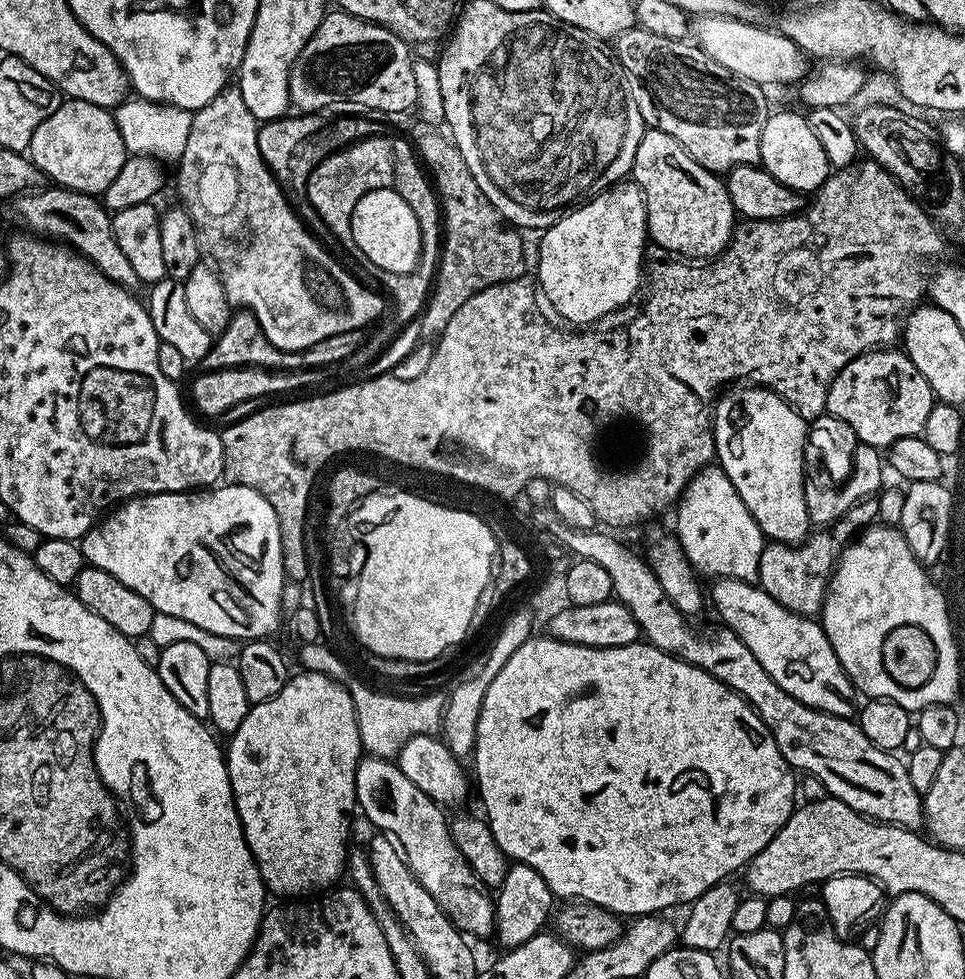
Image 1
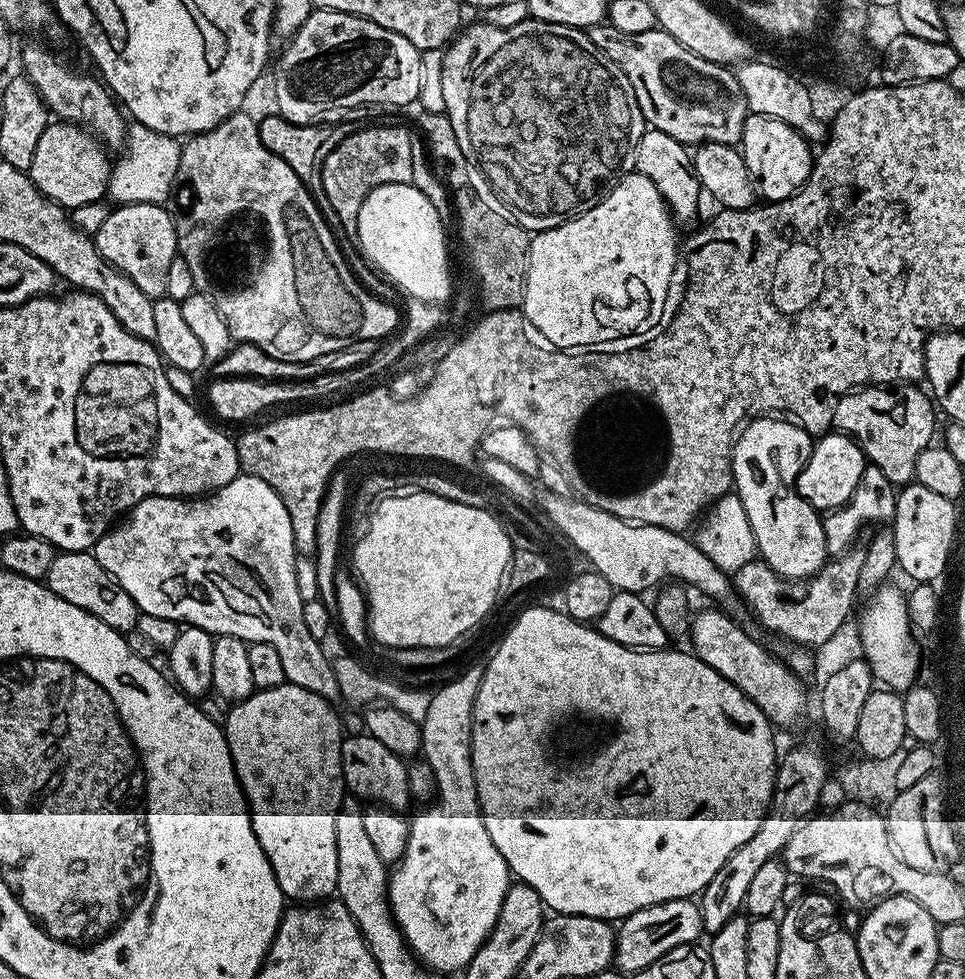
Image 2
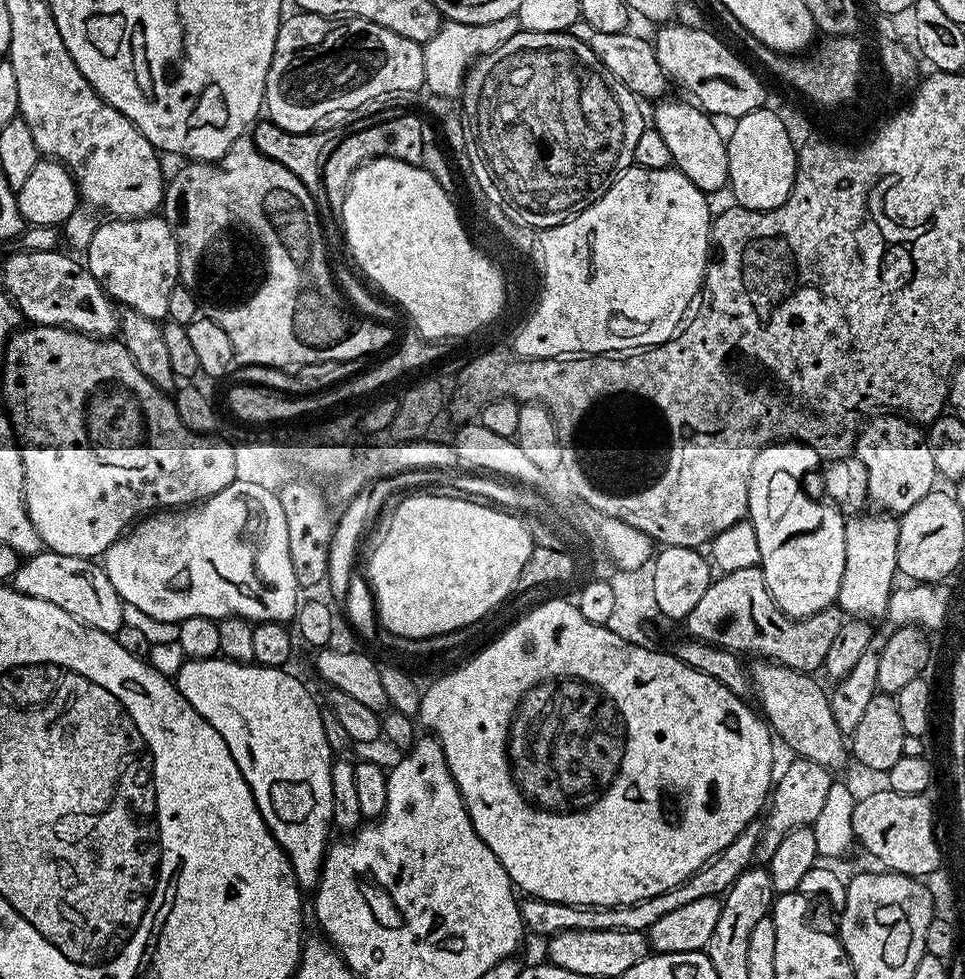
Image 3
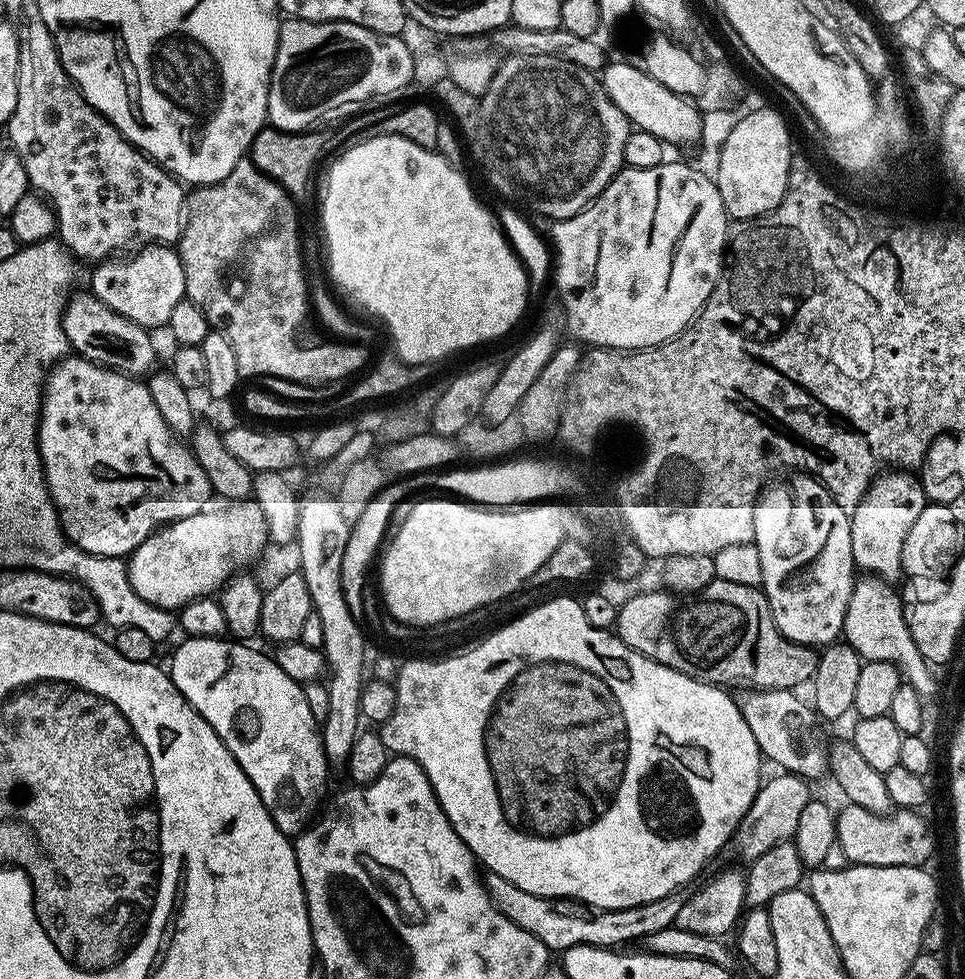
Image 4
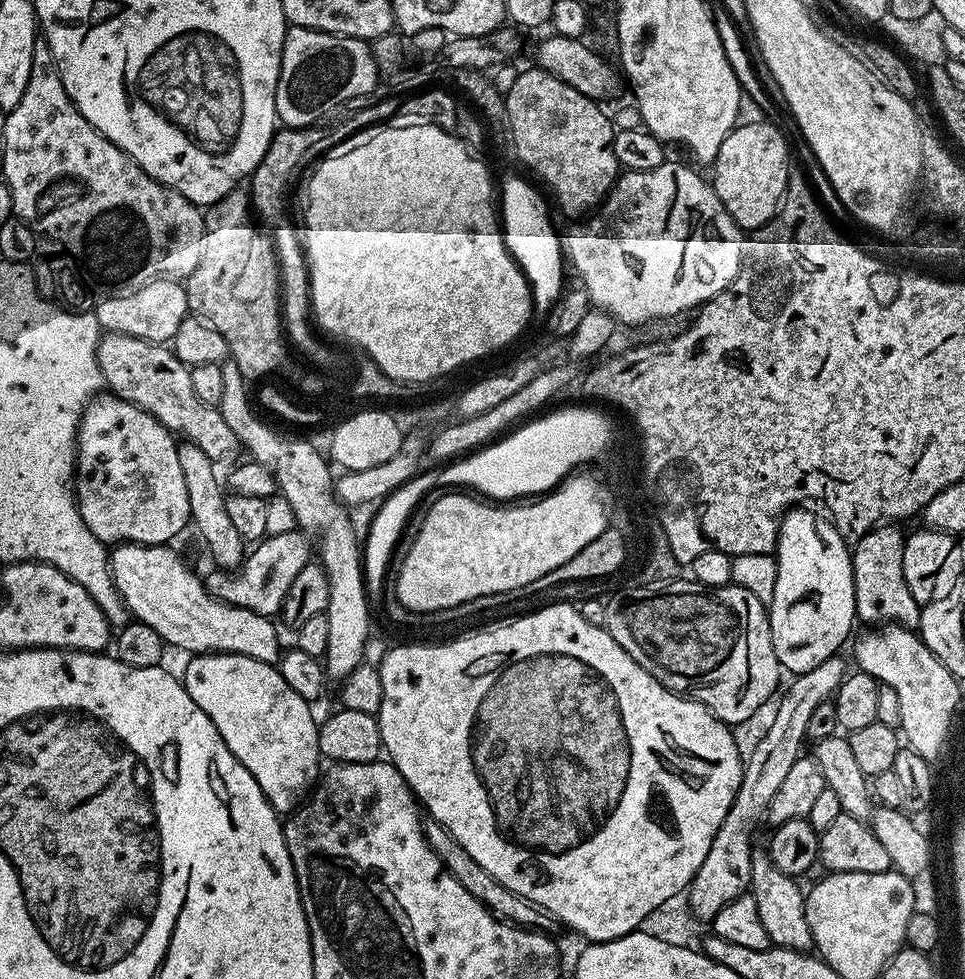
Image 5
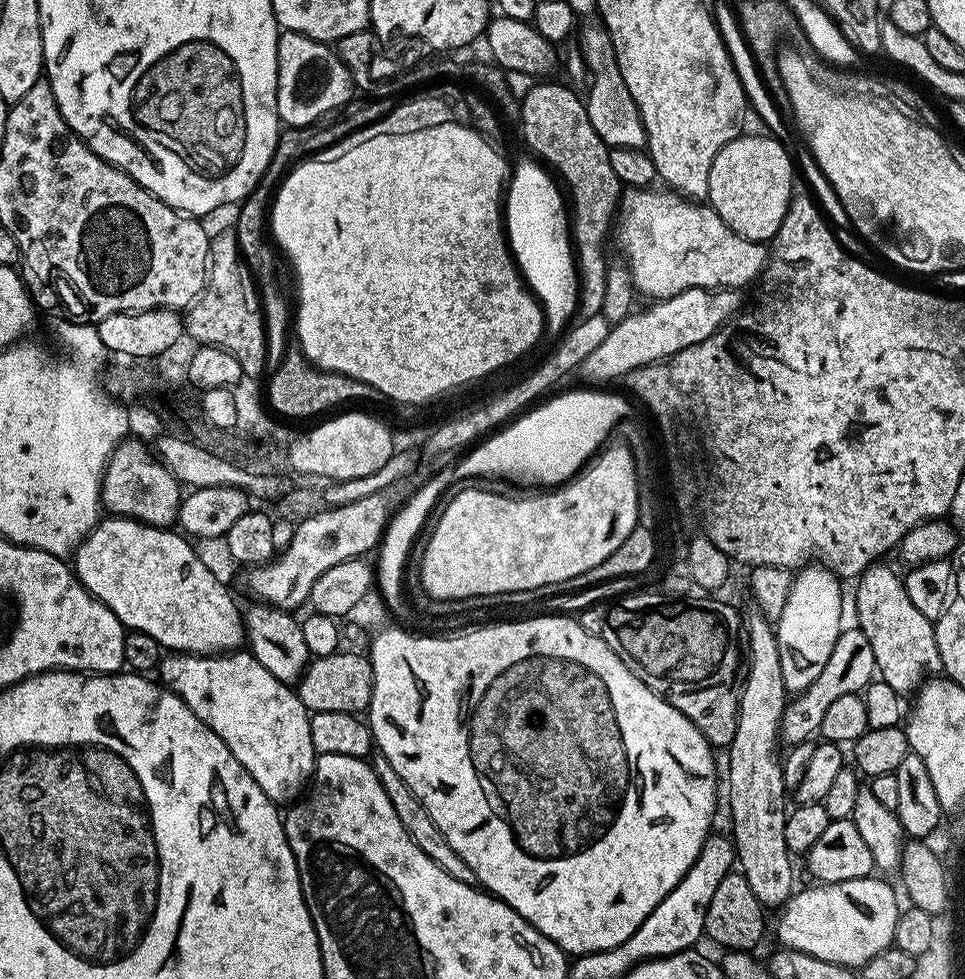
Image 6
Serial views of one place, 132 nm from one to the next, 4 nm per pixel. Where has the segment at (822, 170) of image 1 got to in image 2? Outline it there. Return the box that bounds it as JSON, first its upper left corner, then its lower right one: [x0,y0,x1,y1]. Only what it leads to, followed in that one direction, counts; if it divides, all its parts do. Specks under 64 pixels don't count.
[738,114,814,202]

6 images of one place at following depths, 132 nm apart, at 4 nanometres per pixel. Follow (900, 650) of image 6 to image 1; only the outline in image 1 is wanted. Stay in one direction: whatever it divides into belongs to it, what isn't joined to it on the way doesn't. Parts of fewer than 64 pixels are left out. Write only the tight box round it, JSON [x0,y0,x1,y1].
[826,346,933,450]

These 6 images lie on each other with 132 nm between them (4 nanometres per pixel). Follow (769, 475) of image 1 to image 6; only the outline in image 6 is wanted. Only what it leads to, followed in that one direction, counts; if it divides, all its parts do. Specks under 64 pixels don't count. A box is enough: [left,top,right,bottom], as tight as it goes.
[774,562,844,694]

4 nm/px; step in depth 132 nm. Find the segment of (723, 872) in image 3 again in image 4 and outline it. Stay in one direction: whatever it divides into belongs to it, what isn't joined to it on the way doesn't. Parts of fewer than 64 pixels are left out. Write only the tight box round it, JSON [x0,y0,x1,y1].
[482,771,810,954]

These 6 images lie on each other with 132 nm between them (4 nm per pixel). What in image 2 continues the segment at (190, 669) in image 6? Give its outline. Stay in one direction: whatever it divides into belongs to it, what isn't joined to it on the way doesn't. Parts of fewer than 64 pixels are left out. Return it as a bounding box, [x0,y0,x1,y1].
[223,682,345,902]

